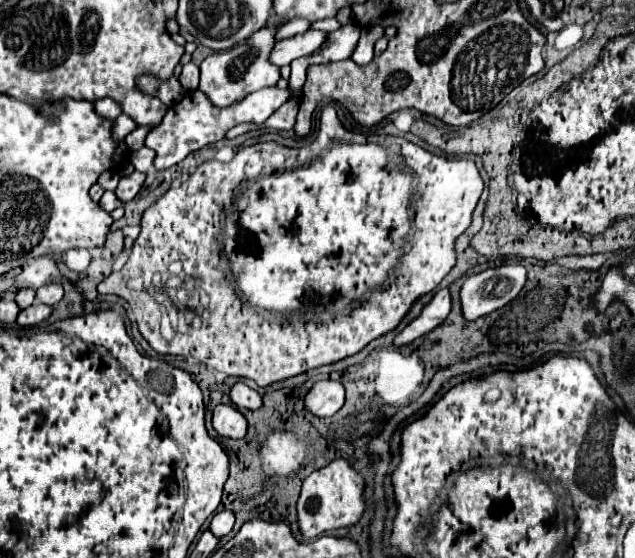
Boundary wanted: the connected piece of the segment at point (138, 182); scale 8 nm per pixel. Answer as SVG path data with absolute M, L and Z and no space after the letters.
M132 172L130 176L124 176L124 178L120 178L120 182L118 182L118 188L114 190L116 192L116 196L118 196L118 200L122 200L122 202L128 202L128 200L132 200L136 194L138 194L138 190L142 188L142 184L144 184L144 174L142 172Z

